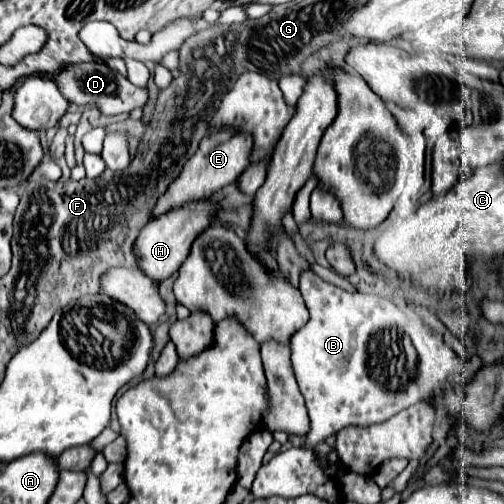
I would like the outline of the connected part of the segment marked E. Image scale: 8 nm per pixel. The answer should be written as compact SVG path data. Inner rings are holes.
M227 129L217 133L217 135L203 137L197 153L185 163L185 169L181 171L181 177L177 177L177 181L173 181L169 185L169 189L157 199L157 205L153 209L151 219L157 219L157 217L169 213L169 209L179 209L185 203L207 201L209 197L213 197L213 193L223 189L225 185L235 183L235 179L249 165L251 147L253 147L253 141L251 141L249 135L243 135L243 133L235 135L233 131L227 131Z

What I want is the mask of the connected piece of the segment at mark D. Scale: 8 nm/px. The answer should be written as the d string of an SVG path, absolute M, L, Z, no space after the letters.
M89 61L85 65L69 65L69 69L59 69L57 73L33 73L29 77L43 77L51 79L59 85L63 95L75 103L75 105L93 105L99 109L101 115L119 115L129 113L137 107L143 107L147 103L147 89L137 89L127 77L113 71L105 61Z

